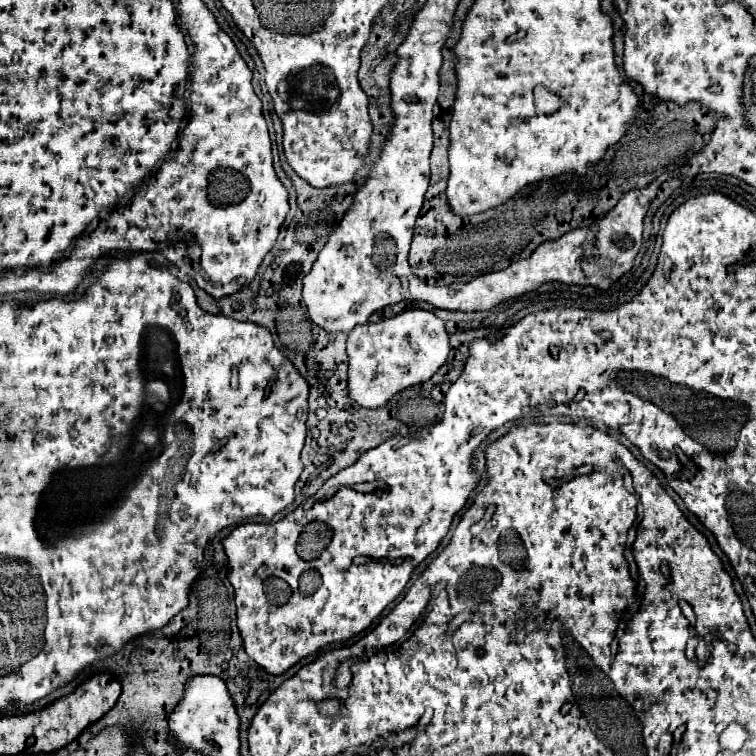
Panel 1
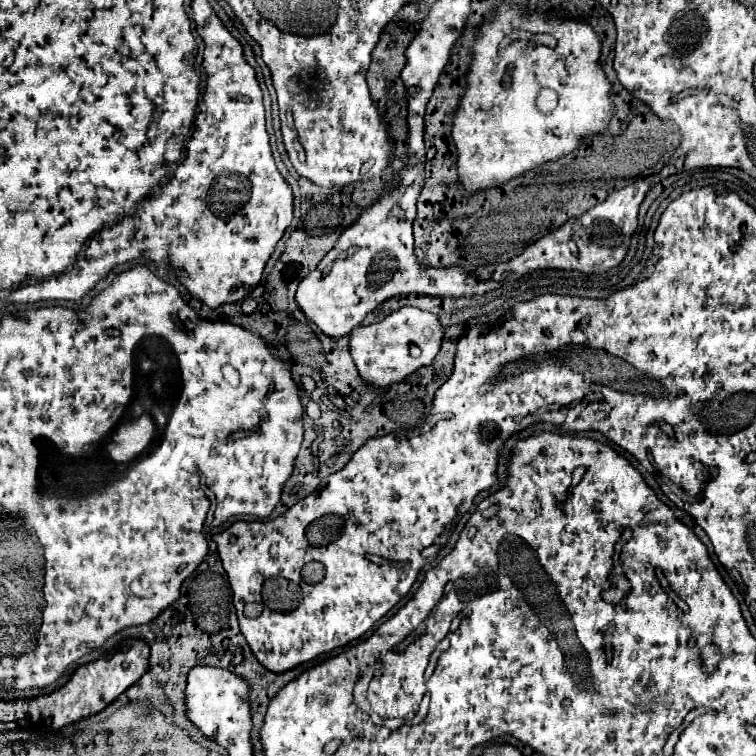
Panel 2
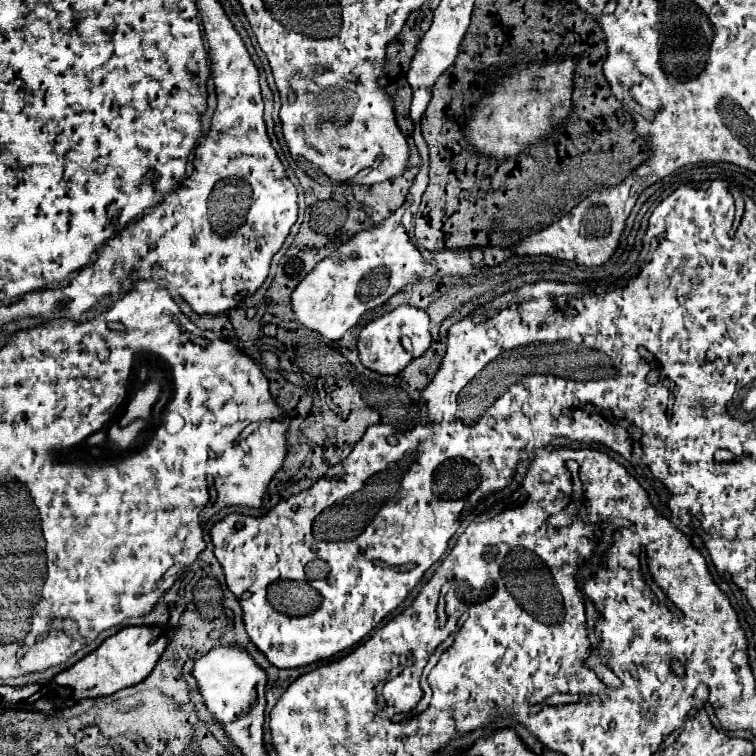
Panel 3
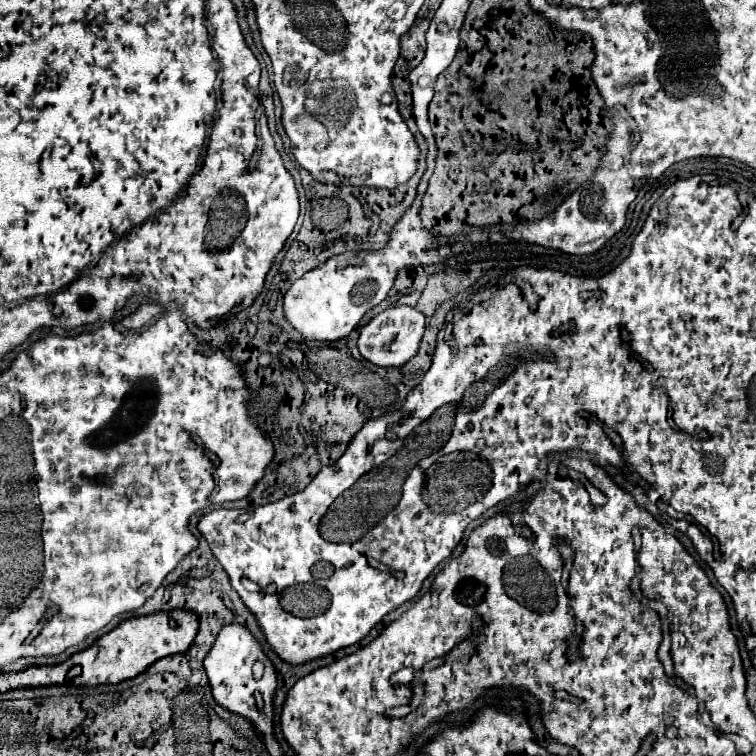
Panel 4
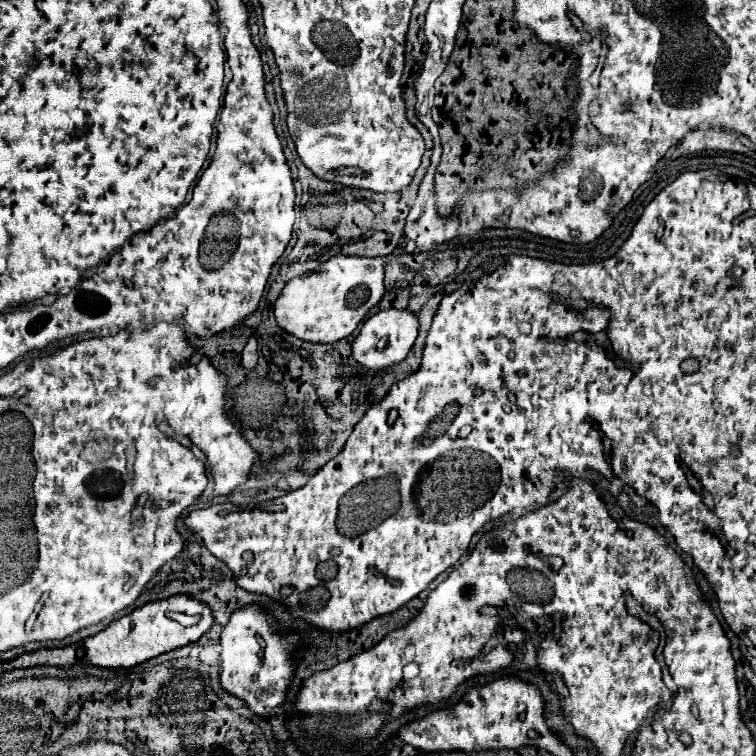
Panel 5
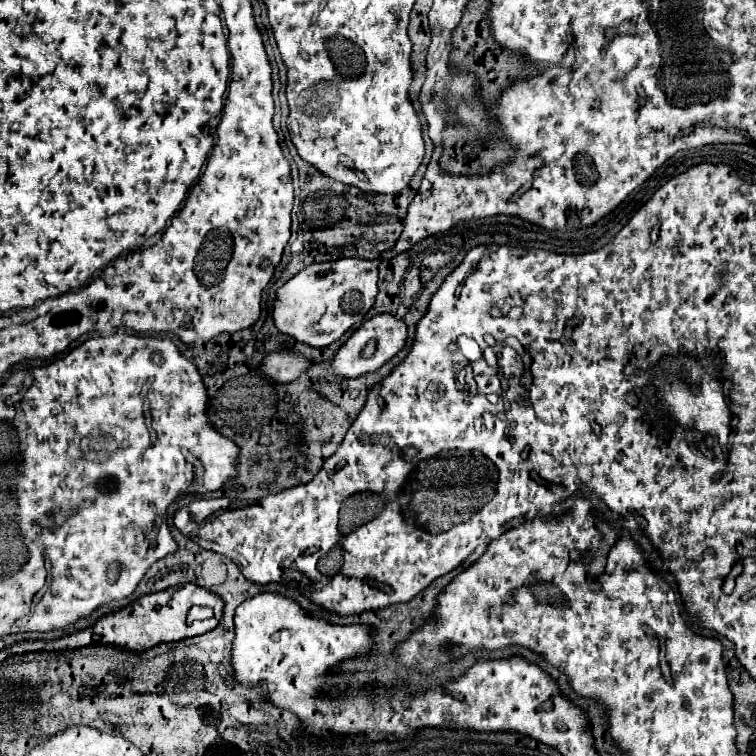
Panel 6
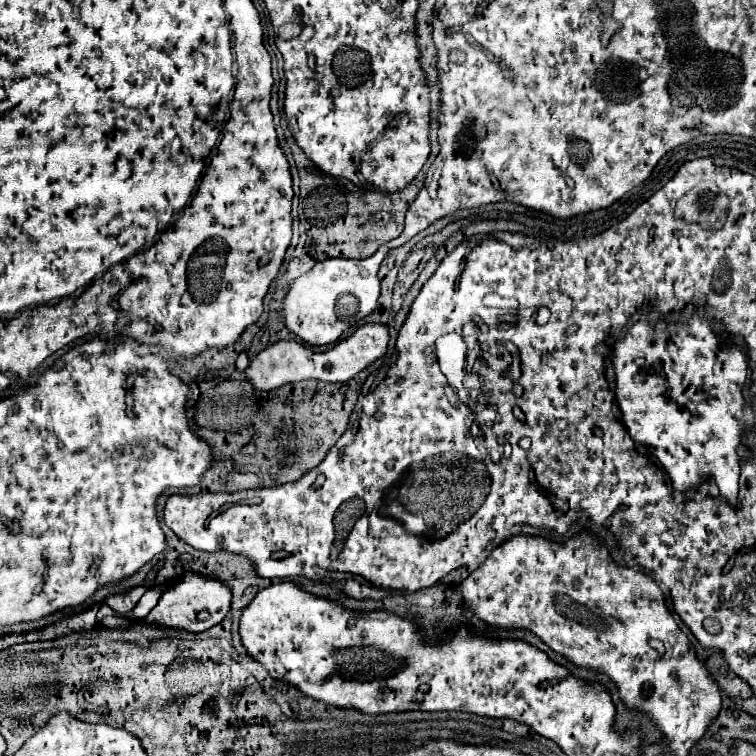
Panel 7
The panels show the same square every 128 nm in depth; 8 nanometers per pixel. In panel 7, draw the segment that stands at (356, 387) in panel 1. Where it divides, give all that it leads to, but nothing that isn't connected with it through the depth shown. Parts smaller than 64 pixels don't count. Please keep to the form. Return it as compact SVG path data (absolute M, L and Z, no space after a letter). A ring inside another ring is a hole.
M364 324L346 340L340 340L330 350L316 354L294 340L280 340L266 350L262 350L245 370L246 380L250 380L258 390L270 391L274 386L282 386L288 382L300 382L308 378L324 380L324 382L346 382L354 378L358 372L368 368L372 362L386 354L390 342L390 332L386 324Z

